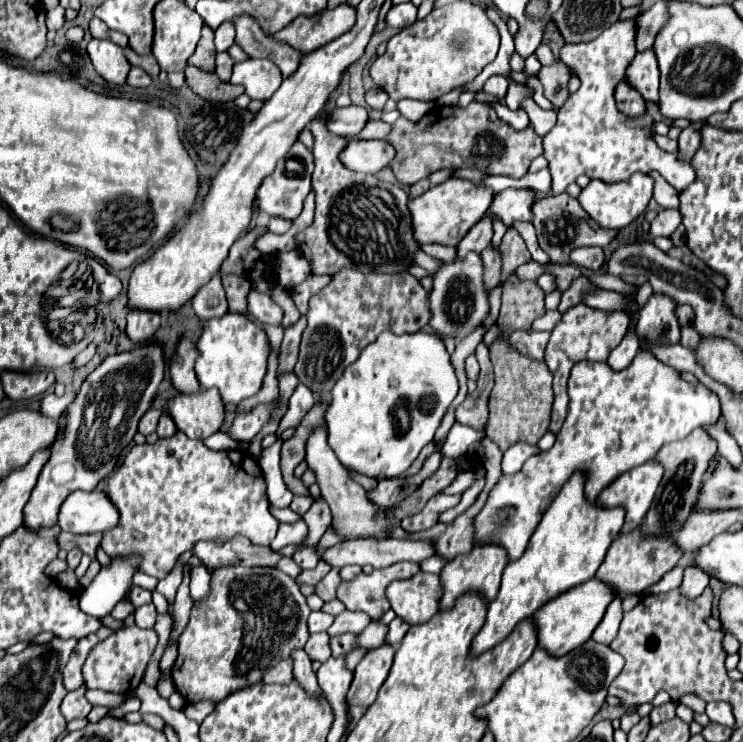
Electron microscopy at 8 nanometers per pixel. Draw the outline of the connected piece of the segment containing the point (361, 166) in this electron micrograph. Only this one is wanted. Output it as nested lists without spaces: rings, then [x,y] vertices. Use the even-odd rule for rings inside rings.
[[[352,139],[344,149],[344,153],[340,153],[340,161],[344,161],[344,165],[352,171],[376,175],[380,169],[392,163],[394,155],[396,155],[394,147],[384,139],[370,141]]]

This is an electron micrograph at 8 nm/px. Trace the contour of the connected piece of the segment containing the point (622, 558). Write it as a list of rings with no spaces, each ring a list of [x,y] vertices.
[[[636,529],[632,533],[618,535],[612,541],[600,569],[596,571],[596,579],[606,583],[608,587],[612,587],[616,591],[618,599],[626,599],[628,595],[638,595],[644,589],[648,589],[650,585],[658,583],[676,565],[676,561],[680,557],[682,557],[682,553],[674,549],[672,537],[644,537]]]

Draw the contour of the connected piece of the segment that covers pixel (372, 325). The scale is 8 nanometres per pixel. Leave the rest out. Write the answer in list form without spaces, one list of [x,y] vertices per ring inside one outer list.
[[[338,271],[332,281],[310,299],[308,327],[302,335],[296,377],[316,395],[332,391],[344,369],[354,363],[360,351],[382,331],[414,333],[428,323],[426,291],[410,273],[360,273]]]

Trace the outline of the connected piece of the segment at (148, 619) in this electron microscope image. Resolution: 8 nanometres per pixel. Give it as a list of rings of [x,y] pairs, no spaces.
[[[153,603],[143,605],[135,611],[135,624],[142,629],[152,629],[157,617],[156,607]]]

